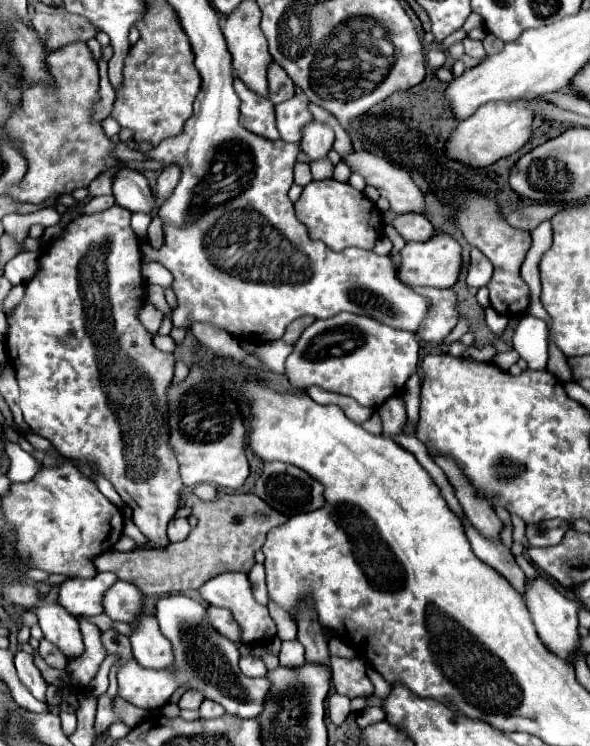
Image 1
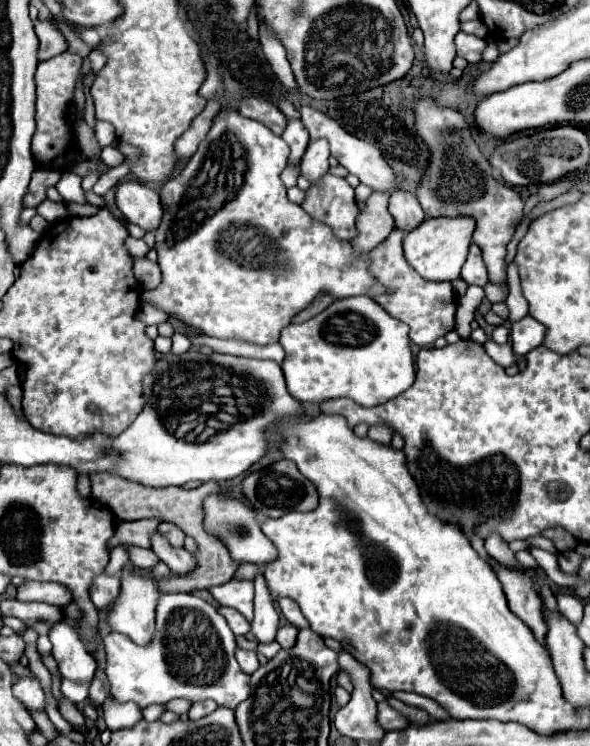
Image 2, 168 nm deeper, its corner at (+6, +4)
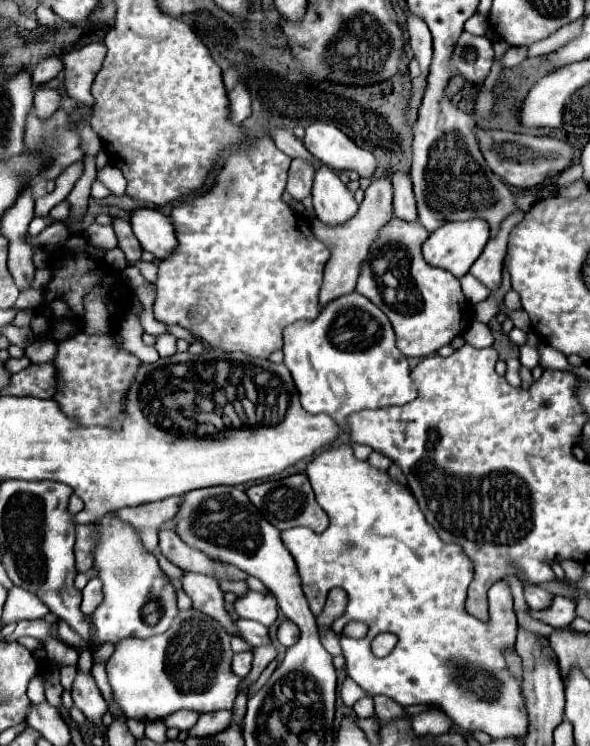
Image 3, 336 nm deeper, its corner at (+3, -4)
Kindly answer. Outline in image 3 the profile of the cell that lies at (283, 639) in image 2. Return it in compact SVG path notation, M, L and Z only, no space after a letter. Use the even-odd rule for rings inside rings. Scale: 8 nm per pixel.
M285 620L285 622L279 626L279 630L277 630L277 640L279 640L285 648L293 646L293 644L299 640L299 628L297 628L293 622Z

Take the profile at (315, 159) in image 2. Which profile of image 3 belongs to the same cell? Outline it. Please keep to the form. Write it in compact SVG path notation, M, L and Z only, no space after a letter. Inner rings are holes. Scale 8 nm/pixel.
M321 164L315 170L311 196L313 196L313 208L317 212L317 218L323 224L331 224L331 226L343 224L349 218L353 218L359 208L353 194L345 188L345 184L339 180L333 168L325 164Z

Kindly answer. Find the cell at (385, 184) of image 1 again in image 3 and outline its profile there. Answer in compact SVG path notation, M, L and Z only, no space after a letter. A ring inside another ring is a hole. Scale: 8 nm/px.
M317 120L305 128L305 148L321 162L337 170L355 170L361 178L375 178L377 158L353 144L333 122Z

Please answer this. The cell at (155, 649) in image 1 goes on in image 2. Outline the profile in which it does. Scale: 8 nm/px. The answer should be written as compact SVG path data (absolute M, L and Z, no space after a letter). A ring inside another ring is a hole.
M130 566L122 568L122 572L120 572L120 594L108 610L110 628L114 632L130 636L136 644L150 642L150 638L154 634L154 616L156 616L158 596L160 596L160 590L158 590L158 584L152 580L152 576L142 576L140 572L132 572Z

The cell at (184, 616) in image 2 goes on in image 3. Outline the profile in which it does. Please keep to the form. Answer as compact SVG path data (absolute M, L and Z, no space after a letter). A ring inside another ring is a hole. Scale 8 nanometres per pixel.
M191 608L179 610L179 614L173 618L171 628L159 636L147 640L125 638L117 642L115 652L107 660L107 674L115 700L123 708L125 716L137 718L141 722L153 722L163 720L165 716L177 710L193 710L199 714L215 710L233 710L241 678L231 670L231 660L231 634L225 632L225 628L217 624L217 620L213 620L211 616Z

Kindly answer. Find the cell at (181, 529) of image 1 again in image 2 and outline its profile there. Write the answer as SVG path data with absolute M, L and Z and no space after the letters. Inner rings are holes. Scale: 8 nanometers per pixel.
M162 522L162 524L158 526L158 532L160 532L174 548L182 548L182 546L184 546L184 532L182 532L178 526L174 526L174 524L170 524L170 522Z

